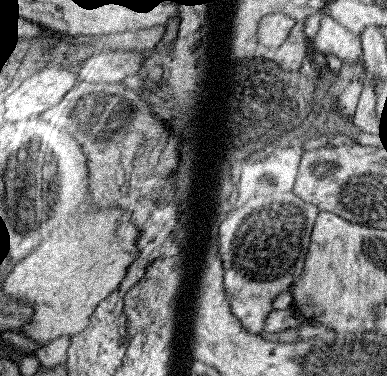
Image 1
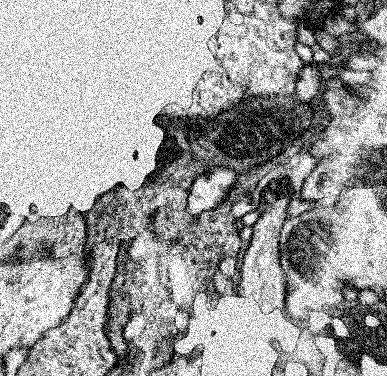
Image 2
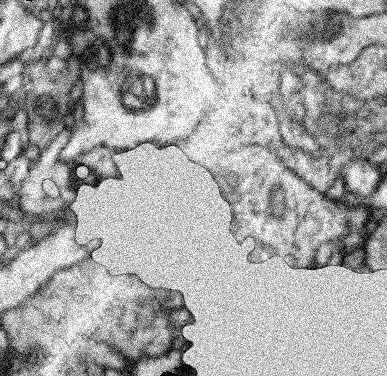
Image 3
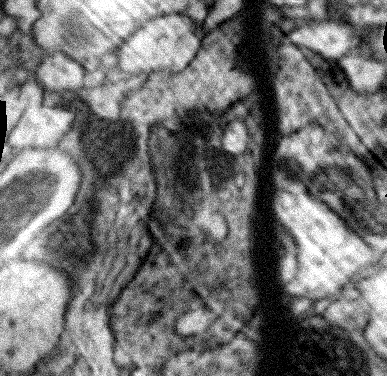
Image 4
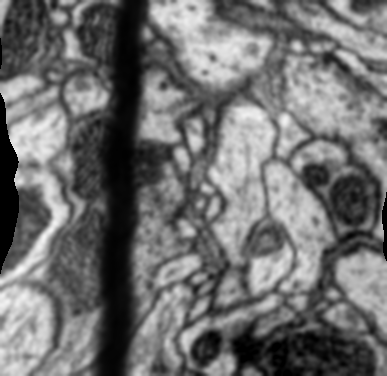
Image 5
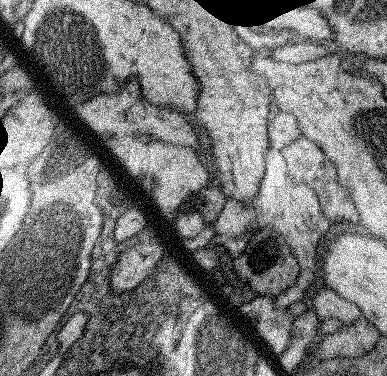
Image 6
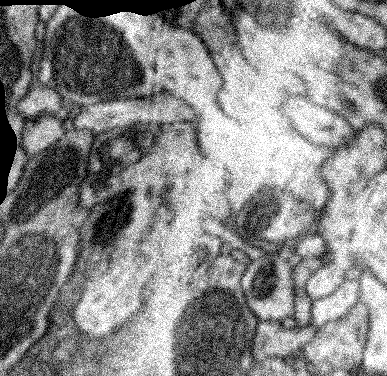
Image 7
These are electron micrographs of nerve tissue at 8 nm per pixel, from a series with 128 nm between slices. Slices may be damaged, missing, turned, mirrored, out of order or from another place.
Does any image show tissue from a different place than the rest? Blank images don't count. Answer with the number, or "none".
3

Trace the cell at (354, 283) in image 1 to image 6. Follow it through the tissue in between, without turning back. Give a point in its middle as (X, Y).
(302, 221)

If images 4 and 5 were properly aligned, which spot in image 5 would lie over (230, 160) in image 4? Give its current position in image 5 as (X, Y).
(162, 166)

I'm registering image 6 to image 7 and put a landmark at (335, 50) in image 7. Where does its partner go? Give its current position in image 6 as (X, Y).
(320, 78)

